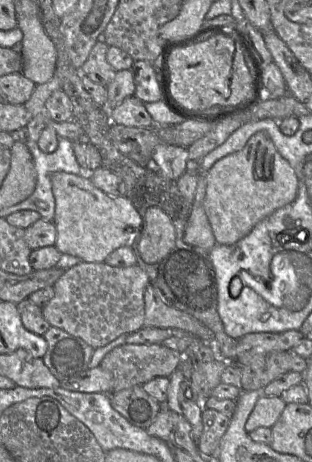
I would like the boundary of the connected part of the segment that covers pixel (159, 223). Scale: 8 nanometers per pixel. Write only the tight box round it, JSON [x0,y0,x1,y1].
[135,207,178,262]

